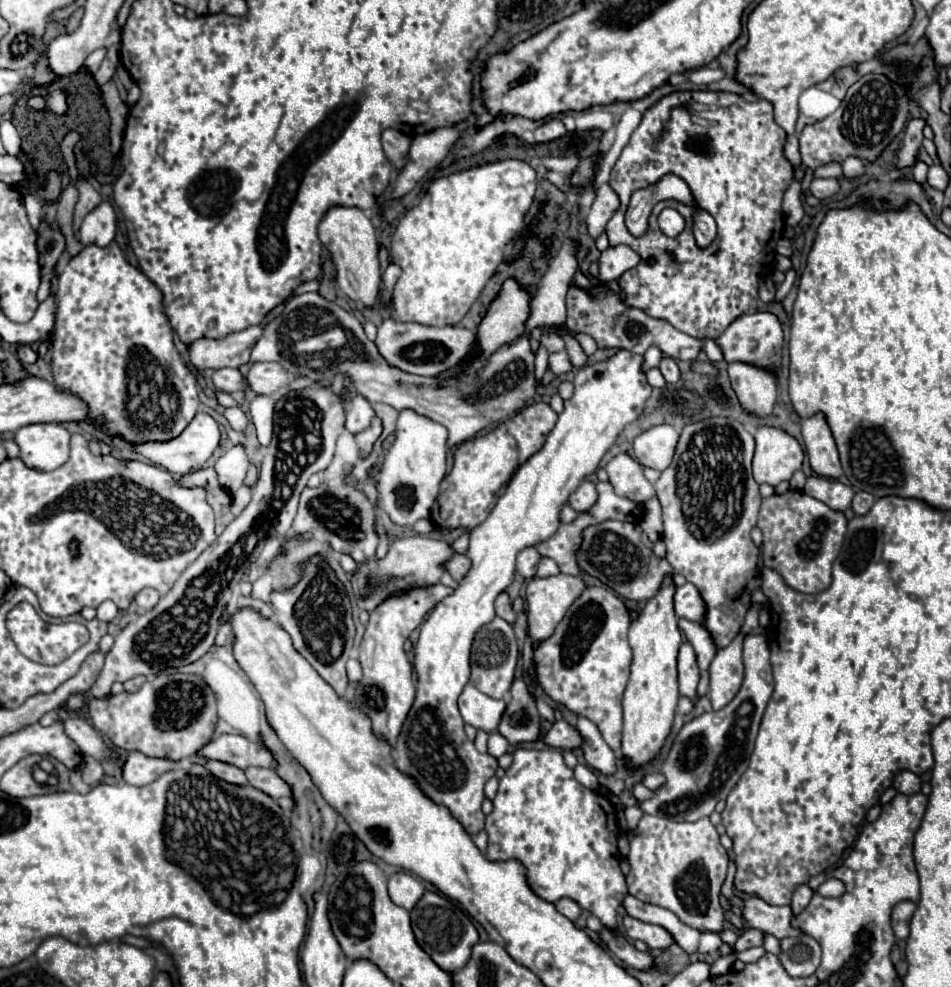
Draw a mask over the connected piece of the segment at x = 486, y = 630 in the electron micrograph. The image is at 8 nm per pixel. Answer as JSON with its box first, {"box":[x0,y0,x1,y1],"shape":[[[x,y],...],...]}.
{"box":[470,616,518,698],"shape":[[[496,616],[492,622],[482,626],[474,638],[472,656],[470,656],[470,664],[472,664],[470,682],[480,692],[484,692],[492,698],[502,698],[514,682],[516,662],[518,662],[518,646],[516,646],[516,638],[514,638],[514,628],[504,618]]]}

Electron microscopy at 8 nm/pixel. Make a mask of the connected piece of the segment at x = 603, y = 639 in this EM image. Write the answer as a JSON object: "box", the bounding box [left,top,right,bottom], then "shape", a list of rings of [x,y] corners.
{"box":[534,586,632,750],"shape":[[[592,586],[592,588],[586,588],[574,600],[572,608],[556,626],[554,634],[548,640],[538,642],[538,646],[534,648],[534,674],[538,678],[540,688],[552,700],[566,706],[574,714],[592,720],[612,750],[620,750],[620,740],[622,740],[622,694],[628,682],[630,658],[632,658],[628,638],[626,638],[628,626],[630,626],[630,614],[624,600],[608,588]]]}

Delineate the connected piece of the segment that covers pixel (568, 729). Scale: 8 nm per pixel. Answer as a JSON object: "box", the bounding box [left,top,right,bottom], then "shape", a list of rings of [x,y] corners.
{"box":[544,720,582,750],"shape":[[[556,720],[552,724],[552,728],[544,734],[544,742],[552,748],[572,750],[572,748],[578,748],[582,744],[582,738],[566,720]]]}

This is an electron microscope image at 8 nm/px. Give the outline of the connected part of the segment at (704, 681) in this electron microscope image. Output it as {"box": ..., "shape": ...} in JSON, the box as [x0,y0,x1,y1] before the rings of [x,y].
{"box":[678,618,718,698],"shape":[[[680,618],[678,626],[686,634],[688,642],[694,646],[694,652],[698,656],[698,666],[700,666],[700,674],[702,674],[700,684],[698,684],[698,698],[700,698],[708,690],[708,666],[710,666],[710,662],[712,662],[718,646],[716,646],[712,634],[708,632],[708,628],[704,624]]]}

